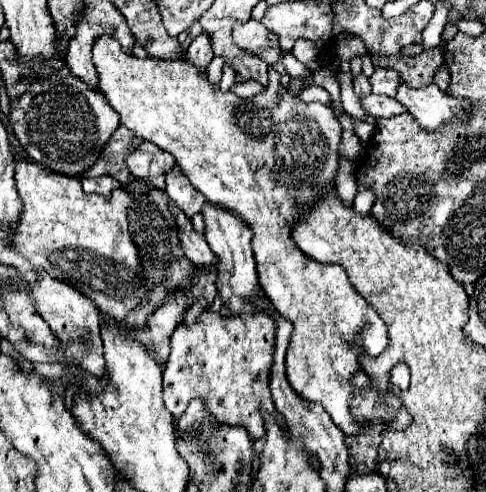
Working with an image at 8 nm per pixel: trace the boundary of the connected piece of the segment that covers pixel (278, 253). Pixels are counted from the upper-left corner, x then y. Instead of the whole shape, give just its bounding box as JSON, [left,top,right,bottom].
[92,35,388,435]

